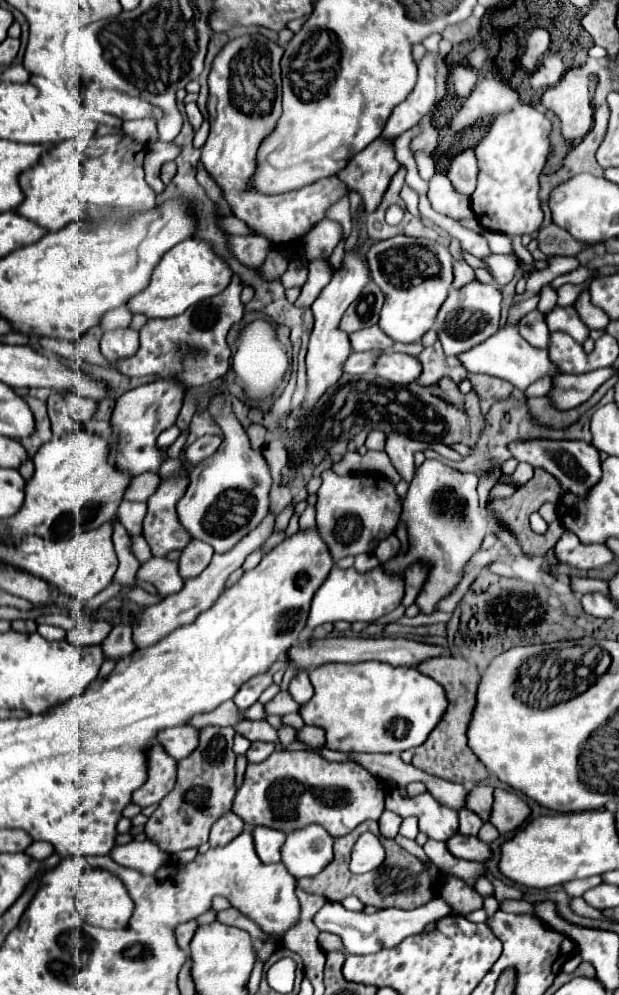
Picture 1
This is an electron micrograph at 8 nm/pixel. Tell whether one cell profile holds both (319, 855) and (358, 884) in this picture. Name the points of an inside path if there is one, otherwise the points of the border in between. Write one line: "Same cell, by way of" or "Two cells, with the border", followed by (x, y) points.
Two cells, with the border (297, 880), (306, 877), (315, 877), (316, 875), (318, 875), (318, 873), (321, 873), (331, 863), (331, 860), (333, 859), (333, 844), (335, 838)

